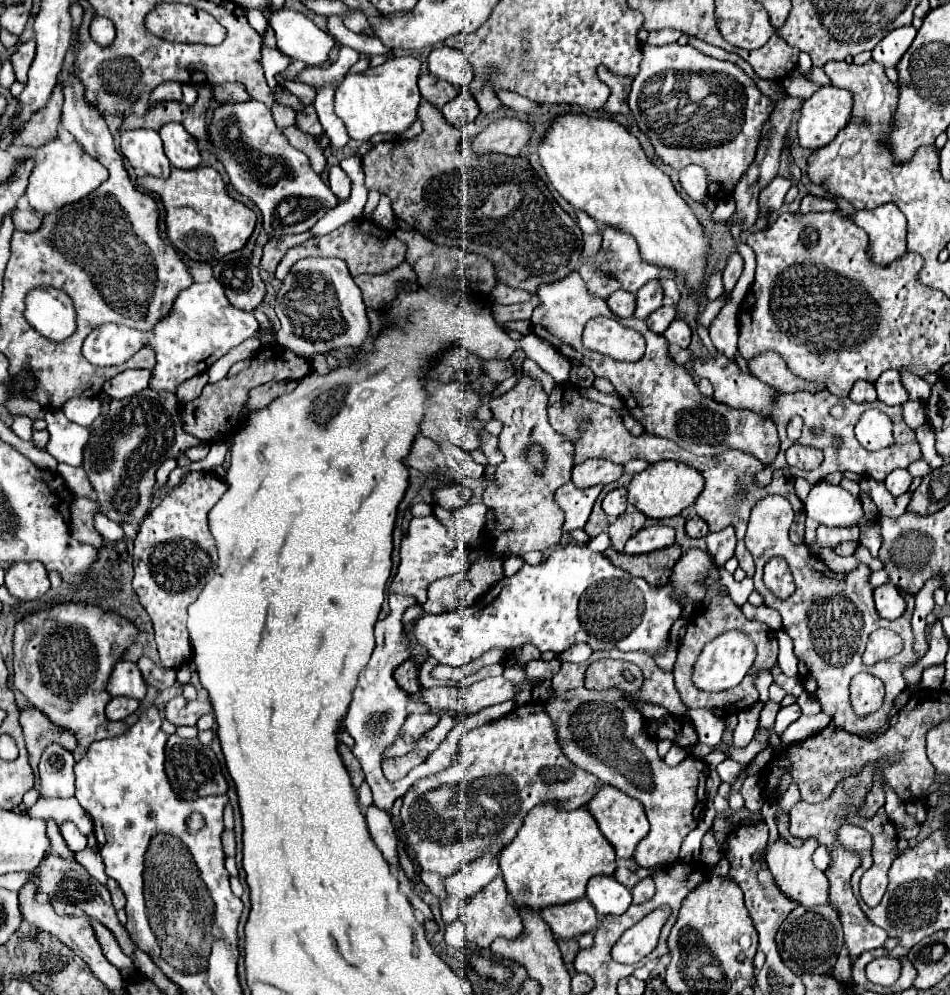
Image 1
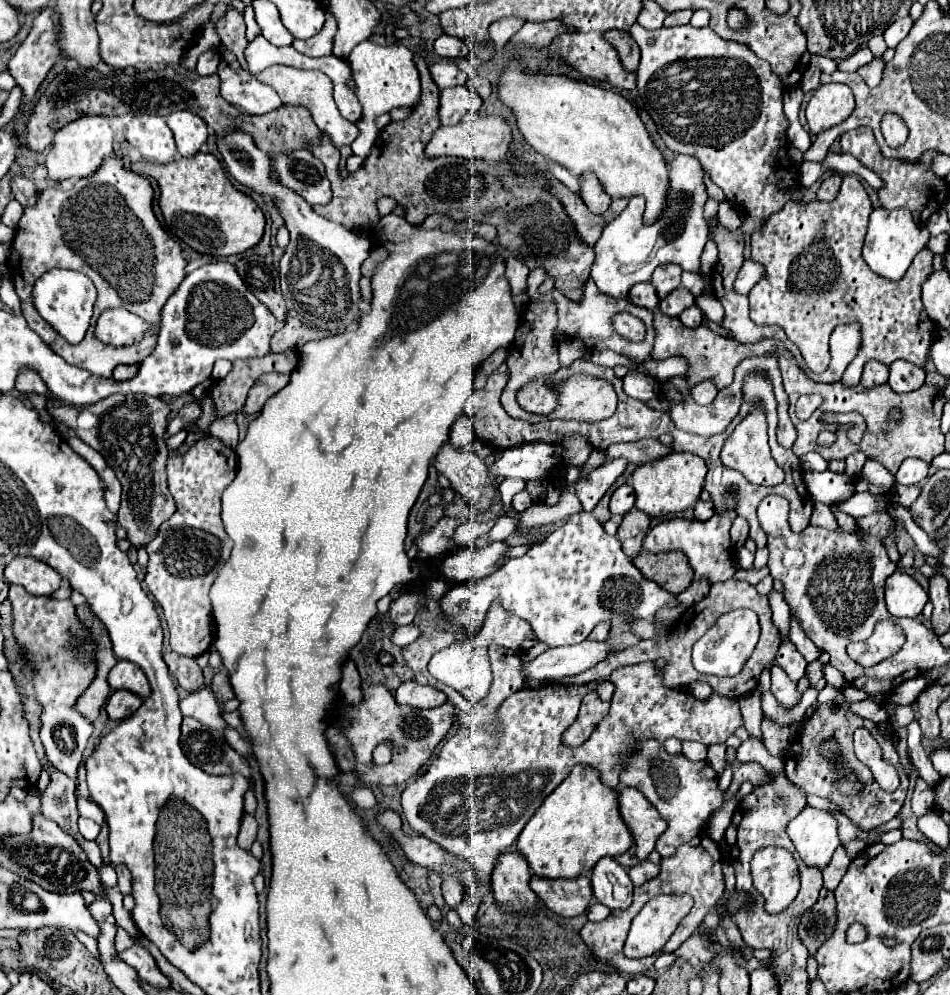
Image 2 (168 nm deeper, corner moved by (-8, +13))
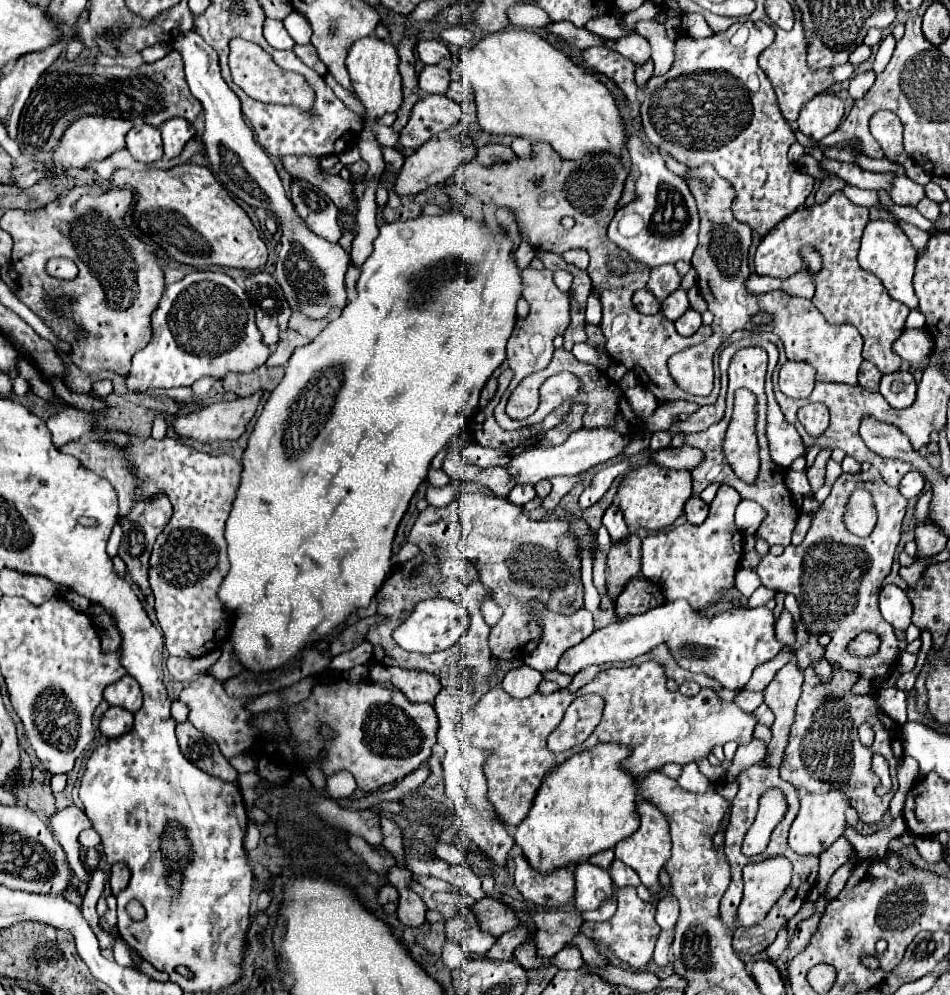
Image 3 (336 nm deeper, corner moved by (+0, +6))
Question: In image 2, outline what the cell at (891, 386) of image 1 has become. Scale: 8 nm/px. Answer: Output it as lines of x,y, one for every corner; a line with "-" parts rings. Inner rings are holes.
895,360
889,366
887,384
893,388
893,392
899,392
899,394
913,392
925,384
925,372
923,372
923,368
919,368
915,364
909,364
905,360

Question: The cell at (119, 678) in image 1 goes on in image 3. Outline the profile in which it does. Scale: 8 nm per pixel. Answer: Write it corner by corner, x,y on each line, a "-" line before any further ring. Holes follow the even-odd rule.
123,675
119,681
107,685
105,691
103,691
103,699
109,705
117,705
117,707
121,705
123,709
127,709
131,713
139,711
141,703
143,703
141,687
131,675

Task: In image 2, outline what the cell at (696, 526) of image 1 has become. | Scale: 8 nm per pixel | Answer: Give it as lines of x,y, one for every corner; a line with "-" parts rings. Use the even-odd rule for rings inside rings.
671,452
665,458
641,464
635,468
631,474
633,488
635,488
635,508
645,512
647,516
669,516
687,510
695,502
695,518
697,520
709,520
715,514
713,502
703,502
699,500
699,494
703,490
703,480
707,474
705,462
695,456
695,454
685,454
685,452

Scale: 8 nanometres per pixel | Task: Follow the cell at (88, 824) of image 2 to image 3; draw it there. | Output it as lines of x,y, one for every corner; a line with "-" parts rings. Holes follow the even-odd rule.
85,829
85,831
79,833
79,843
81,843
83,847
97,847
99,841
101,841
101,839
99,839
99,835
97,835
95,829

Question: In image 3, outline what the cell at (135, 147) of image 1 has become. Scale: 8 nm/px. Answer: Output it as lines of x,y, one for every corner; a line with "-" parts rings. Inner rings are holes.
143,123
127,133
127,151
141,163
151,165
163,157
163,143
159,129

